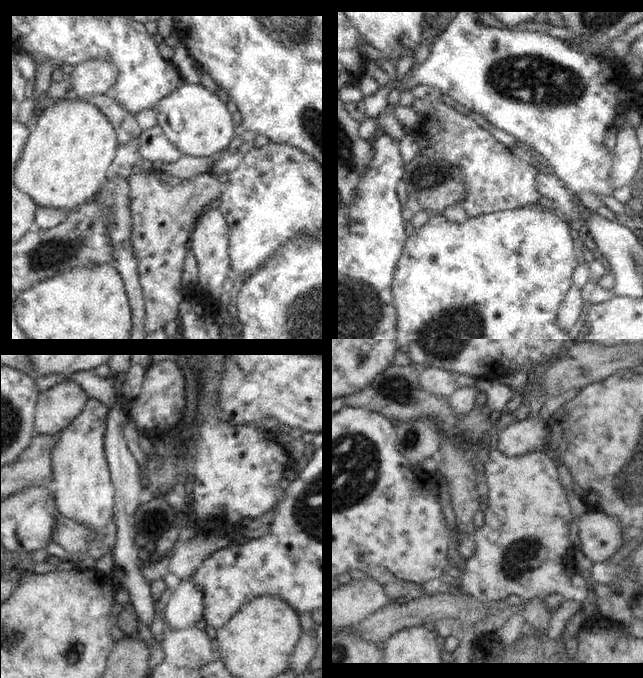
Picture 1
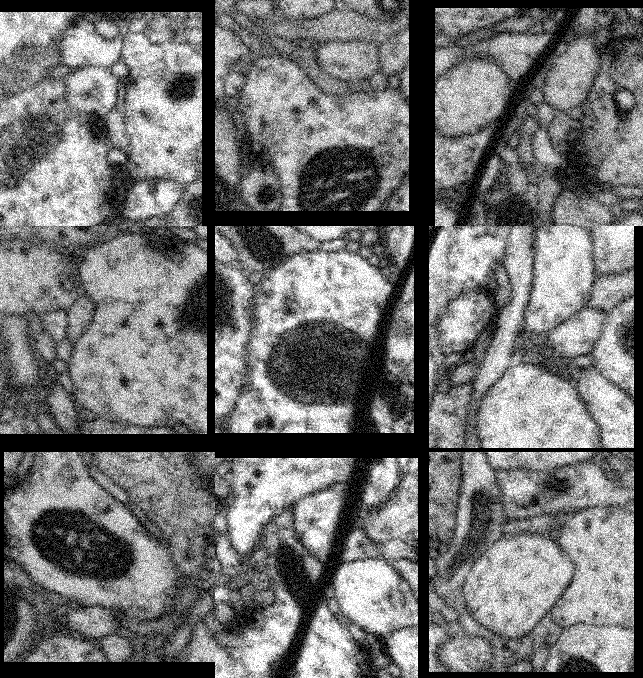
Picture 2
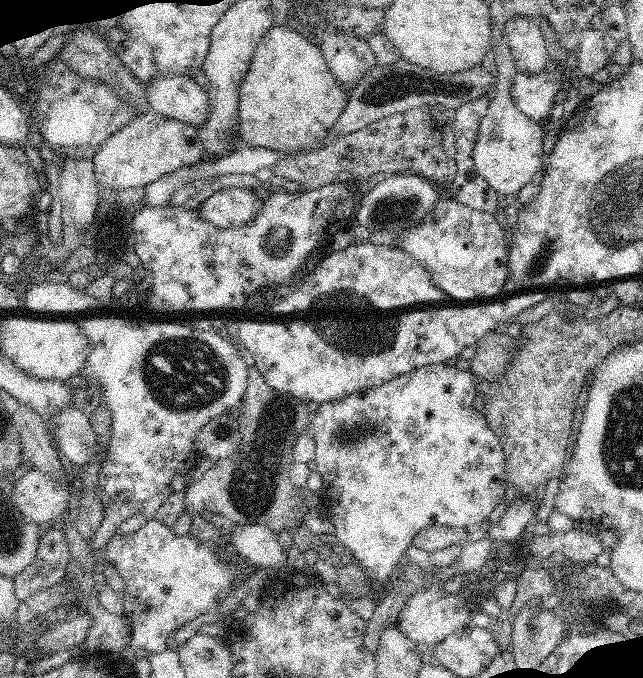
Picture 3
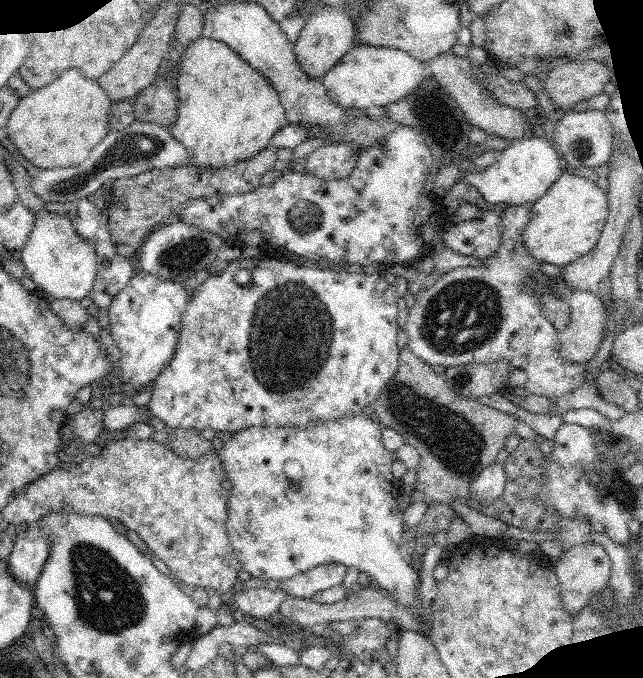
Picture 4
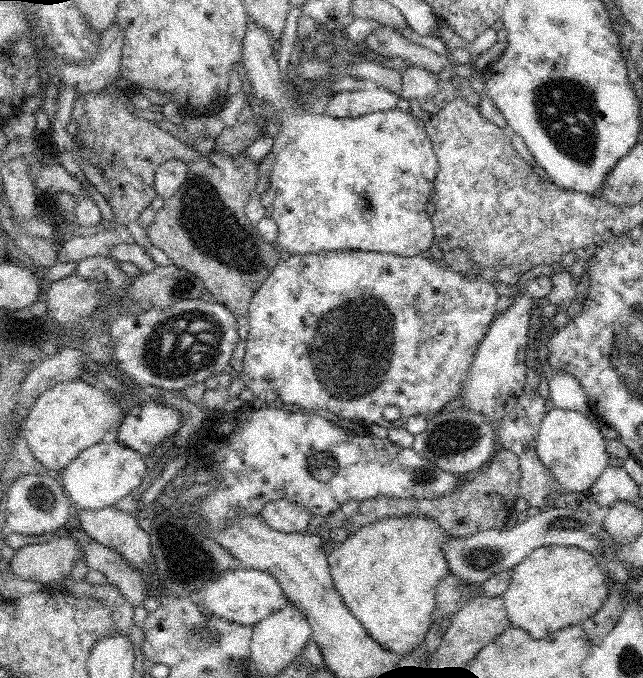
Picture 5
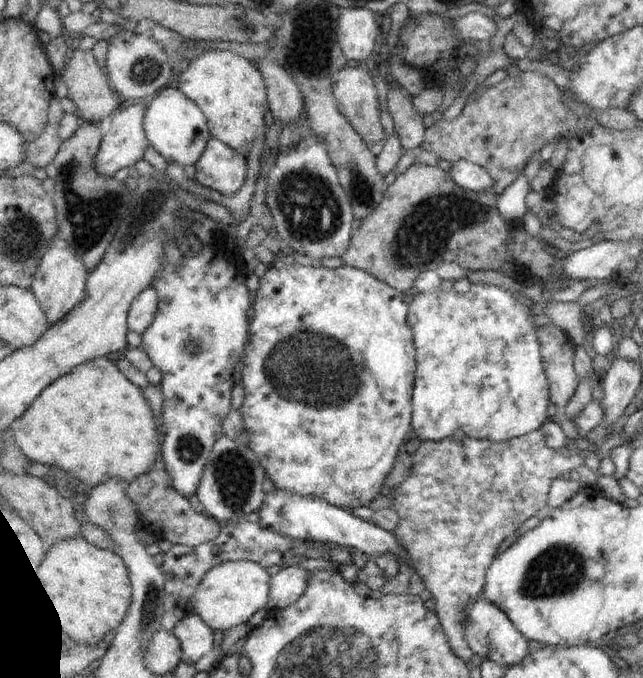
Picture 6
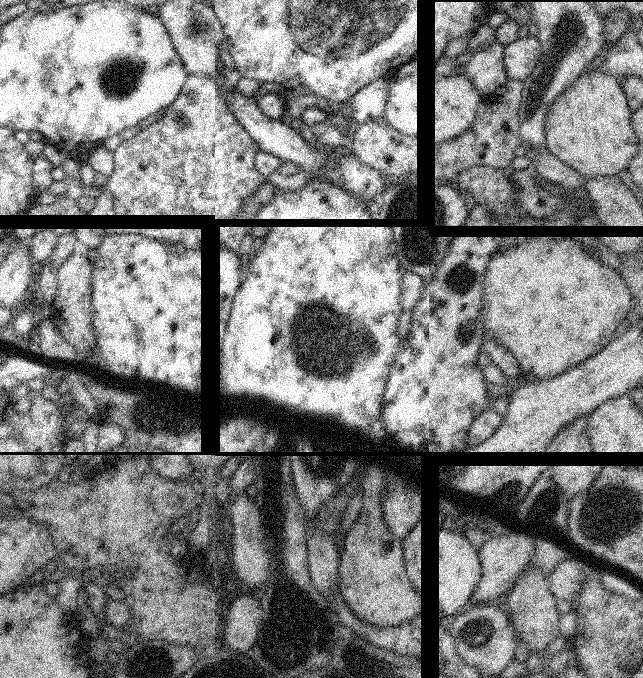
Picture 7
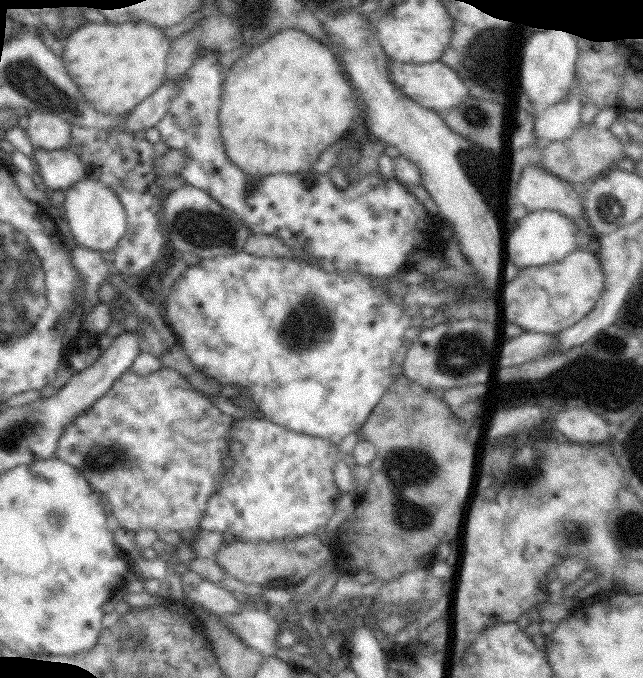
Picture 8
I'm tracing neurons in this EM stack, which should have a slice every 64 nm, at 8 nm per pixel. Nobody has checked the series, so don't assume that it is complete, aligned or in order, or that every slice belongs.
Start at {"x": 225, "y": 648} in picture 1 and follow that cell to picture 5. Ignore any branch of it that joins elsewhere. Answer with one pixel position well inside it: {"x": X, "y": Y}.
{"x": 63, "y": 421}

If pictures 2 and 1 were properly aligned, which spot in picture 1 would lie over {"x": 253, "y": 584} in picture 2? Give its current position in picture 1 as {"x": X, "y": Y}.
{"x": 358, "y": 107}

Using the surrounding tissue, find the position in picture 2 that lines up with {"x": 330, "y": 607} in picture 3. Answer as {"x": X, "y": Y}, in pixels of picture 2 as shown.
{"x": 67, "y": 224}

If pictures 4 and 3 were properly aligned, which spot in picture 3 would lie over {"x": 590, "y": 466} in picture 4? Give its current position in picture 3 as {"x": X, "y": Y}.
{"x": 149, "y": 573}

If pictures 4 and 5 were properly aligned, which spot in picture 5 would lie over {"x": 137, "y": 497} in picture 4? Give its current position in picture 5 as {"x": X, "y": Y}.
{"x": 525, "y": 207}

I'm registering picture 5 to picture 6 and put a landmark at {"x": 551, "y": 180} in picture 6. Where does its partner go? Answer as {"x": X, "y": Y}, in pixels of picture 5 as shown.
{"x": 175, "y": 101}

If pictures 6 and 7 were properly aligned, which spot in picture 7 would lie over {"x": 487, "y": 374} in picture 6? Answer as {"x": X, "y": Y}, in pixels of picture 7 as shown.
{"x": 142, "y": 300}

